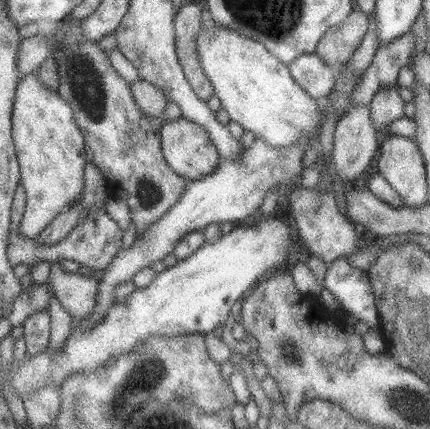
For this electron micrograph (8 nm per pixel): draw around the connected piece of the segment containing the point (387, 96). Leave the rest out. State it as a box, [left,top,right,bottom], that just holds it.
[368,85,404,133]

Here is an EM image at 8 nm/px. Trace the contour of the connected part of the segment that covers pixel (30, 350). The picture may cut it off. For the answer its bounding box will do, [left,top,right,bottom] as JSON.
[21,307,50,357]

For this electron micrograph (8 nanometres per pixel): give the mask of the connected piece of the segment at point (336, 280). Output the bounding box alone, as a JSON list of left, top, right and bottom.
[322,257,380,329]

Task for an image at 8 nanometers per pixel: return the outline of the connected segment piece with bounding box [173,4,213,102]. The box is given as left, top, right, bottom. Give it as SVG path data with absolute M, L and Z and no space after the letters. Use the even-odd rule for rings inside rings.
M193 4L181 6L174 15L173 29L175 54L178 57L184 80L200 101L207 102L213 92L199 68L199 60L195 52L195 37L201 30L200 10Z

